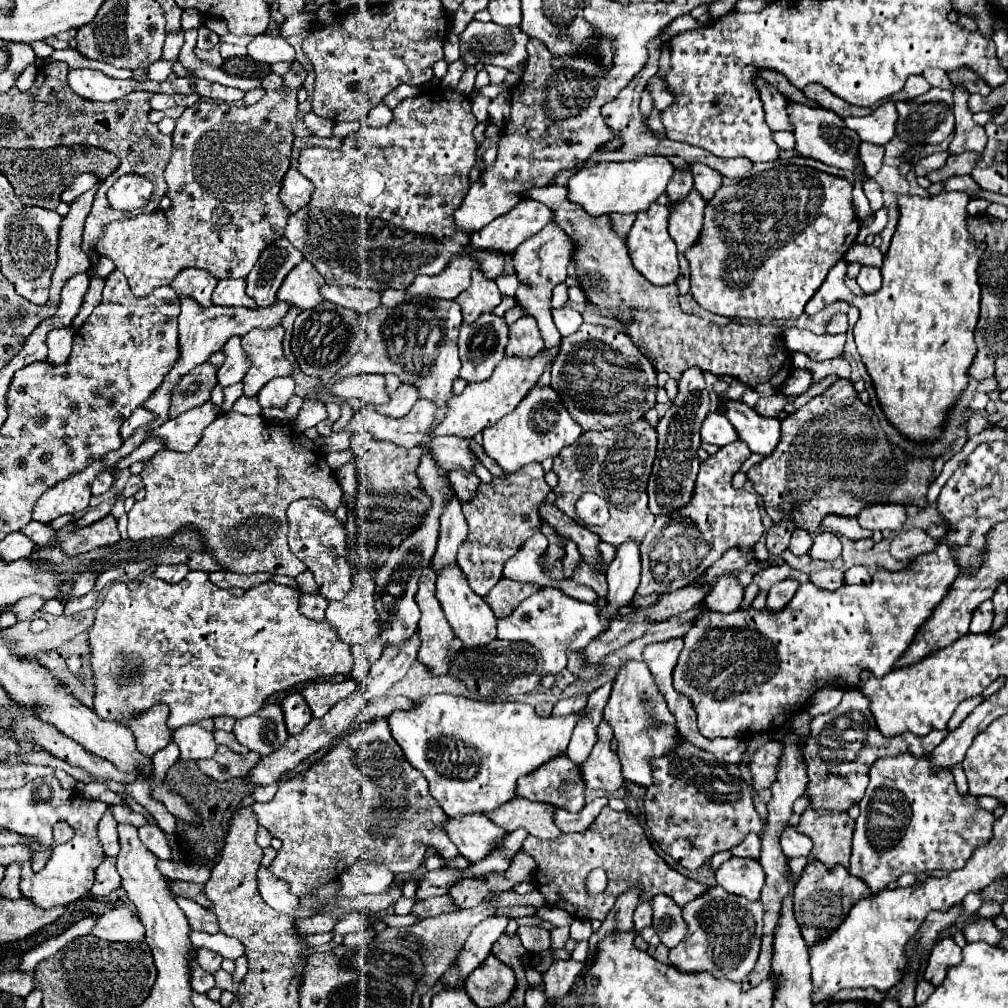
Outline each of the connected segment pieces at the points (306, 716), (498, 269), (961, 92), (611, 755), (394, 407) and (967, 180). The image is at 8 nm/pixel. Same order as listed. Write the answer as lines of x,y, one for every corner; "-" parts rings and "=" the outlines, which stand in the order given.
288,694
284,700
282,700
282,710
284,710
284,720
286,720
286,730
288,734
298,734
310,720
312,720
312,714
310,714
310,708
308,704
304,702
302,694
=
476,250
474,258
480,262
480,270
490,280
498,278
502,274
502,270
504,270
504,256
502,254
492,254
492,252
484,252
484,250
=
954,86
954,116
956,116
956,130
954,138
950,140
948,152
962,154
962,152
982,152
986,146
986,132
980,124
972,120
972,112
968,110
968,92
960,86
=
602,720
600,740
596,742
588,760
584,764
580,764
582,776
584,776
584,782
588,788
614,792
624,784
618,754
614,750
610,750
610,738
612,738
612,732
610,732
606,720
=
400,384
400,388
390,396
390,400
386,404
380,406
372,406
366,404
366,410
374,410
378,414
390,416
390,418
402,418
408,414
408,410
412,408
412,404
418,400
418,390
410,384
=
952,176
952,178
944,180
942,184
944,184
944,192
960,190
960,192
966,192
968,196
972,196
974,192
980,190
980,188
976,186
976,182
974,182
970,176

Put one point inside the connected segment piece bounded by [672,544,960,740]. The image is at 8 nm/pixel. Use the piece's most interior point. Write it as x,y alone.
737,689

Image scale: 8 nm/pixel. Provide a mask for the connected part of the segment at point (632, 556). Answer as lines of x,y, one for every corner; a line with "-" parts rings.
624,542
618,546
618,554
606,570
608,594
606,606
600,610
600,618
614,618
622,606
630,606
634,592
640,582
640,550
634,542

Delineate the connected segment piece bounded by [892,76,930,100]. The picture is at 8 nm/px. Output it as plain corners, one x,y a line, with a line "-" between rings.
914,76
906,82
902,92
898,92
892,100
912,100
912,98
916,98
916,96
928,92
928,90
930,90
930,84
922,76

